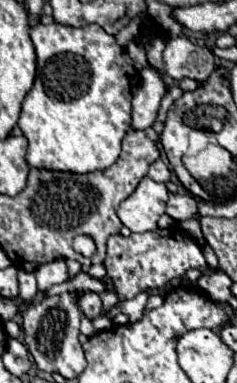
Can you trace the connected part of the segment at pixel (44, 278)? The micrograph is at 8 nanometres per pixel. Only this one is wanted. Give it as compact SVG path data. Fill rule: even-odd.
M55 259L53 263L41 265L41 267L35 271L35 277L37 277L37 287L39 287L39 291L45 291L45 289L49 289L51 285L57 285L57 283L65 283L65 281L69 279L65 259Z

